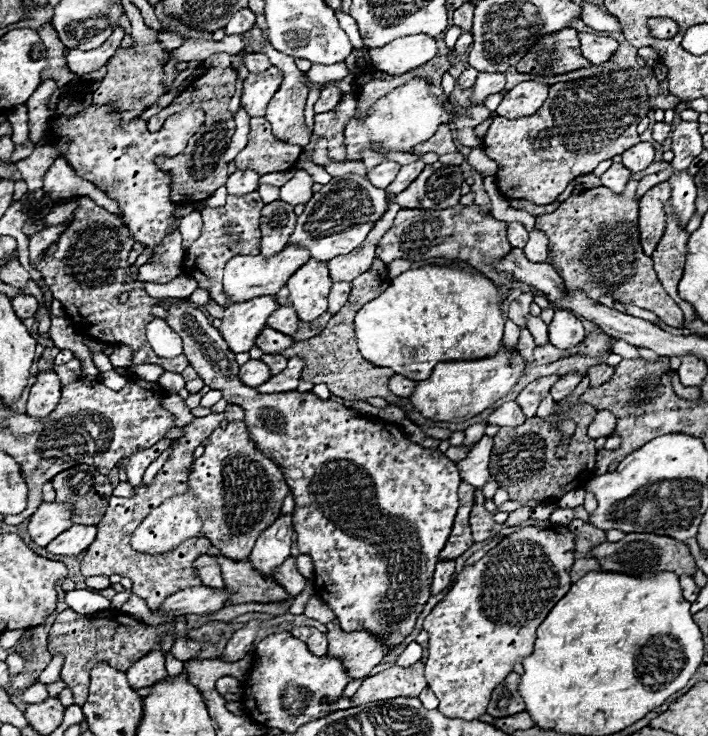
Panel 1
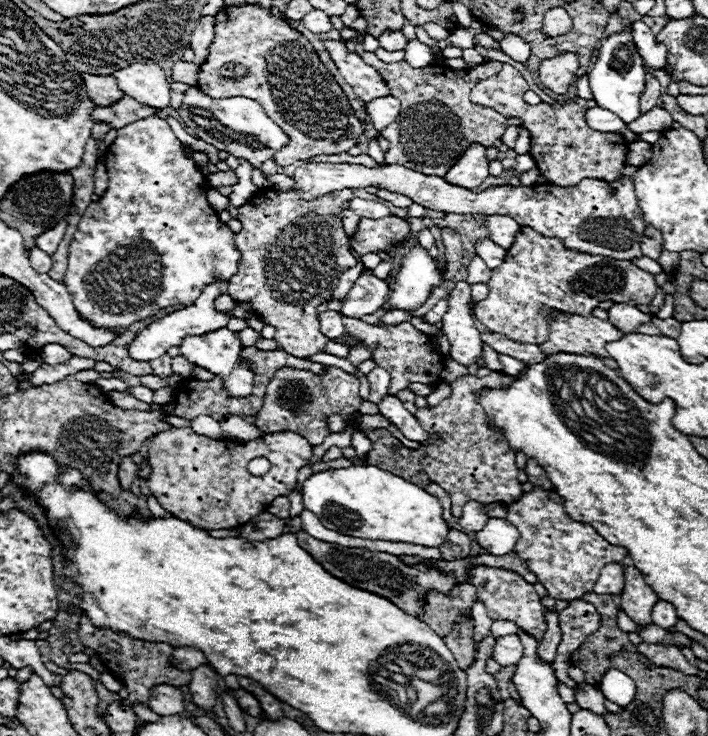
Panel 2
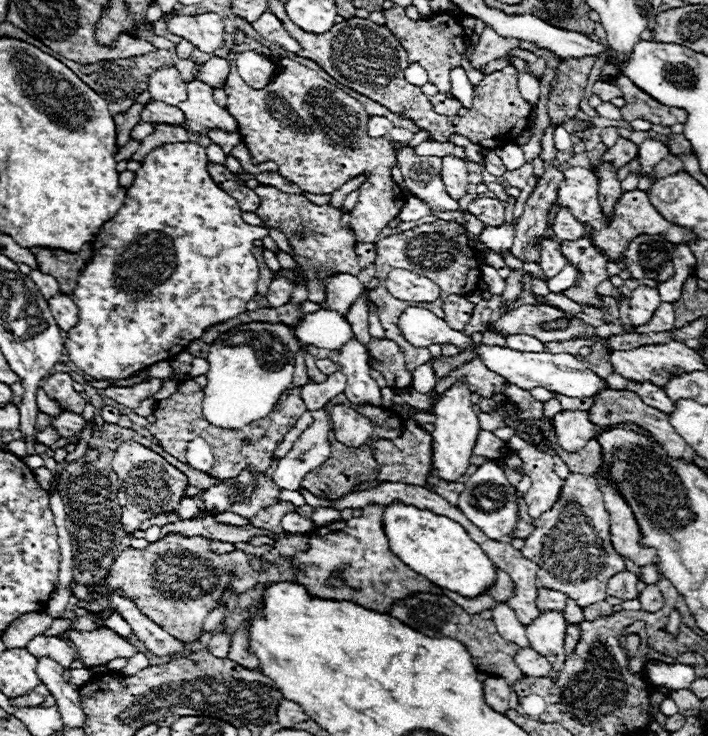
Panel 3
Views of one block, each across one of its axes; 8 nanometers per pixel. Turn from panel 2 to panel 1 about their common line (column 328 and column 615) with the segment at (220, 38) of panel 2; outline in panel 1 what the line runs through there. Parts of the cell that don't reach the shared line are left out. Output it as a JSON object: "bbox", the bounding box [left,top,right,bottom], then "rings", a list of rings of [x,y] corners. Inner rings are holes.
{"bbox":[484,68,648,204],"rings":[[[632,68],[624,72],[602,74],[596,78],[554,84],[550,86],[550,94],[544,106],[532,116],[524,116],[518,120],[496,116],[486,132],[488,148],[486,148],[486,136],[484,136],[484,152],[488,158],[492,158],[498,164],[498,172],[496,172],[498,192],[506,200],[530,200],[534,204],[554,202],[576,176],[592,172],[598,162],[608,160],[616,154],[622,154],[622,150],[628,150],[630,146],[634,146],[636,126],[640,118],[648,114],[648,104],[644,102],[642,106],[642,100],[648,100],[646,86],[638,76],[638,70]]]}

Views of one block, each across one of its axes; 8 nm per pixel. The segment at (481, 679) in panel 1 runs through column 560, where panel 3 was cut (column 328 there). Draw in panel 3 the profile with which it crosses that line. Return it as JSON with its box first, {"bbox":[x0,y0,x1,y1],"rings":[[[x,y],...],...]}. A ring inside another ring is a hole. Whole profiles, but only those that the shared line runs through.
{"bbox":[294,504,438,612],"rings":[[[370,504],[360,518],[340,520],[318,528],[308,542],[310,550],[294,554],[294,560],[302,570],[294,580],[304,584],[312,596],[350,600],[378,612],[388,612],[394,600],[414,592],[436,594],[438,588],[434,588],[428,578],[410,570],[396,556],[390,556],[388,538],[382,530],[382,510],[384,506]]]}

